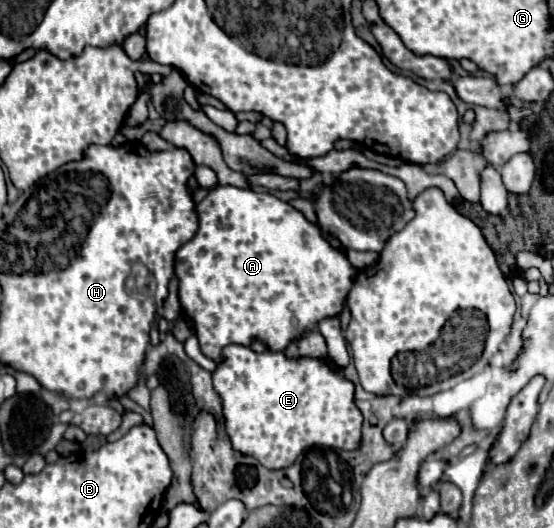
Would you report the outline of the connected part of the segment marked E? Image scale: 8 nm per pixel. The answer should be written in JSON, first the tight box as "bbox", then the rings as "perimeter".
{"bbox":[212,345,362,471],"perimeter":[[[226,345],[226,349],[222,349],[222,361],[212,373],[212,381],[222,399],[224,423],[232,449],[240,451],[242,455],[256,457],[272,471],[294,465],[296,457],[308,447],[326,445],[354,451],[362,441],[362,413],[354,403],[354,383],[348,381],[340,369],[332,367],[326,359],[290,359],[282,351],[256,353],[244,345]]]}

